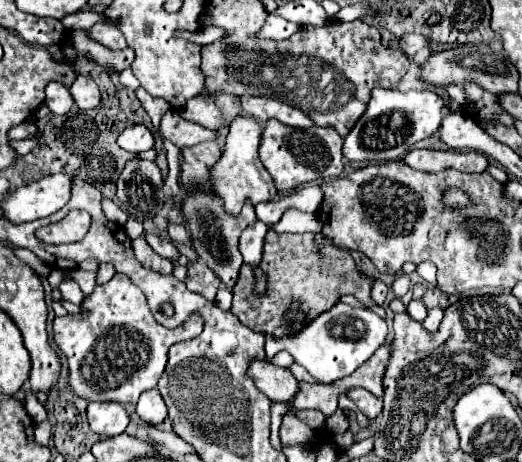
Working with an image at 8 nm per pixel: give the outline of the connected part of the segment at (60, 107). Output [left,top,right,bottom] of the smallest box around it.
[44,83,74,115]

